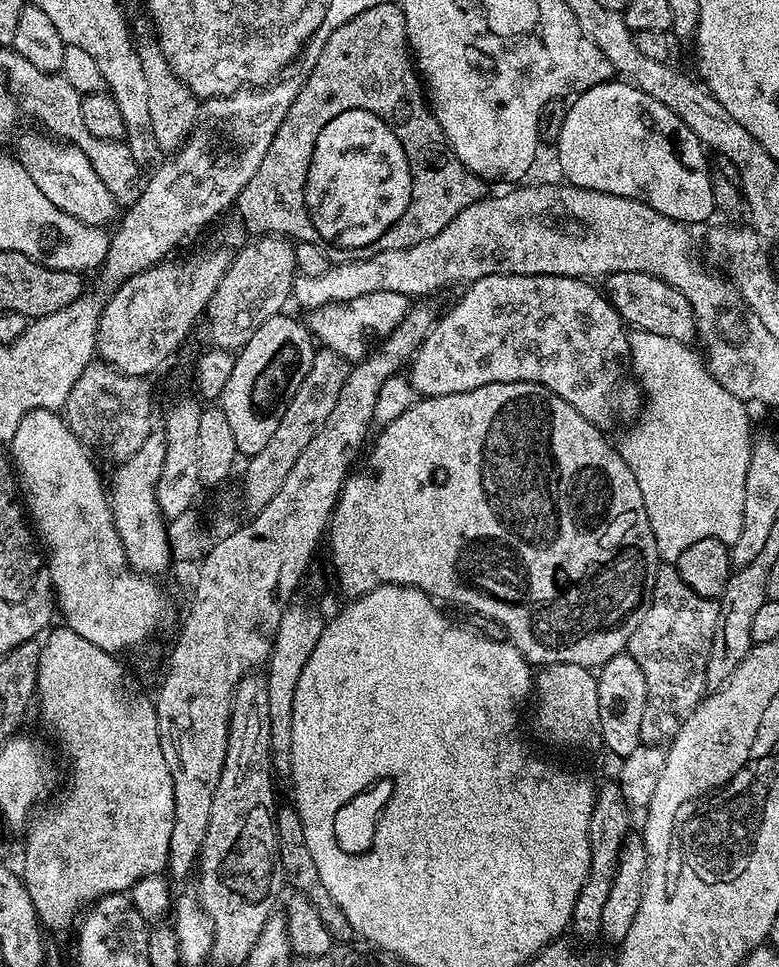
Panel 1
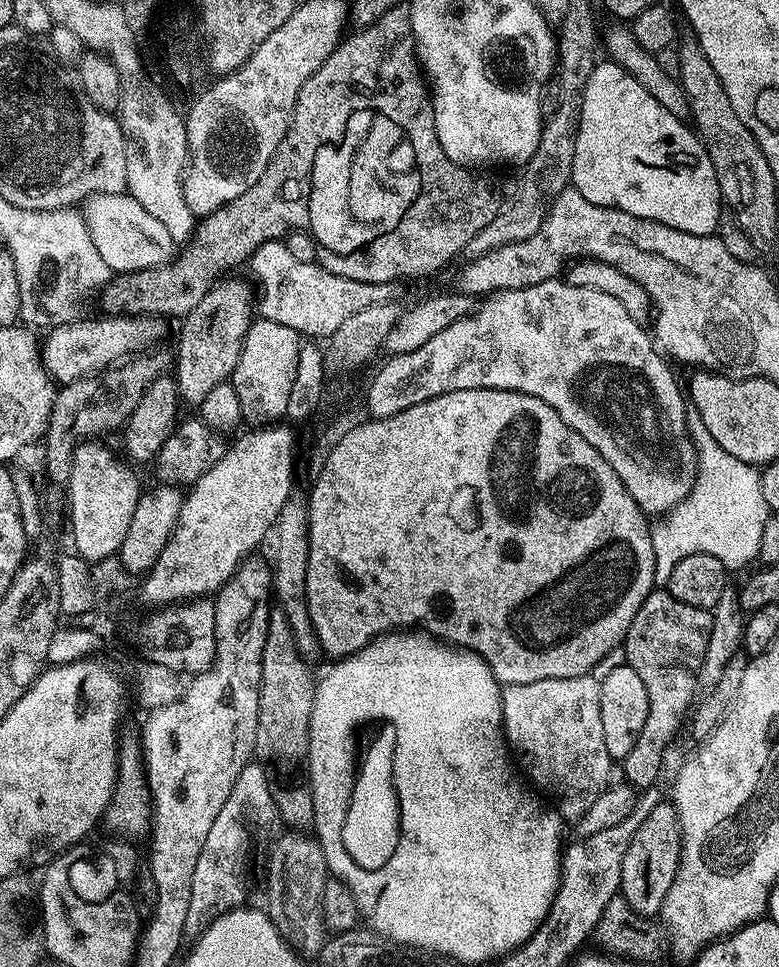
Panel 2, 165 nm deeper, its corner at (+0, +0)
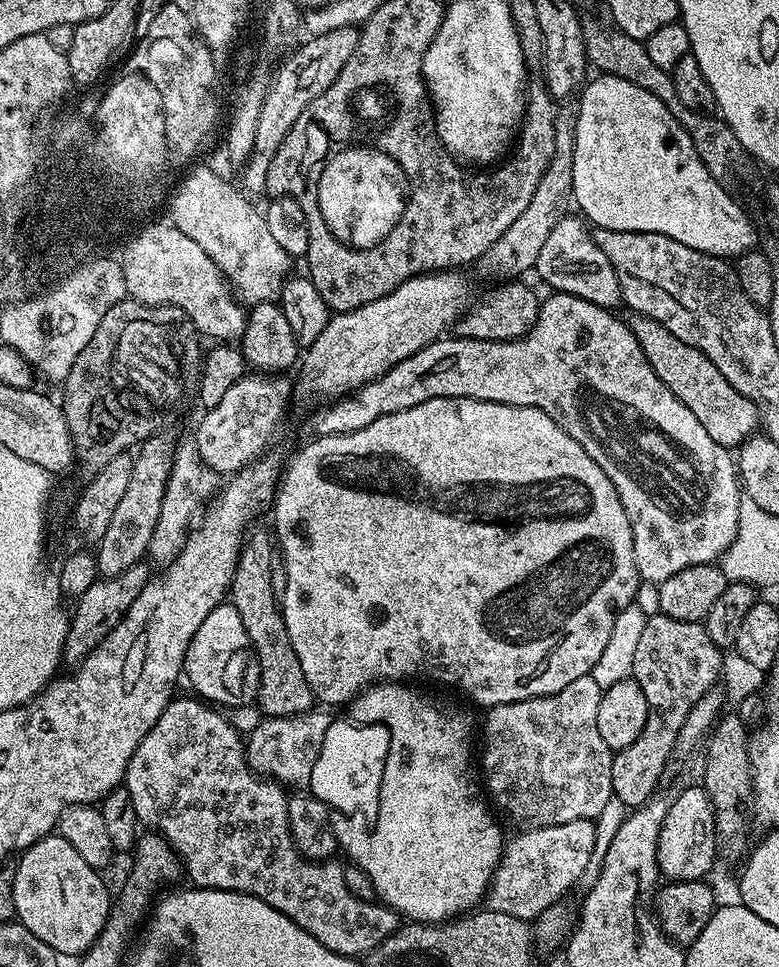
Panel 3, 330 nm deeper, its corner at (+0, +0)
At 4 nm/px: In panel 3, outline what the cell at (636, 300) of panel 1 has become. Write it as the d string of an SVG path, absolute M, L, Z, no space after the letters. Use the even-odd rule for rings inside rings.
M567 214L547 235L538 253L534 272L549 284L552 292L565 292L609 310L619 309L624 304L624 295L618 274L614 274L614 266L610 266L606 254L602 254L602 246L598 246L589 225L579 215L576 216Z

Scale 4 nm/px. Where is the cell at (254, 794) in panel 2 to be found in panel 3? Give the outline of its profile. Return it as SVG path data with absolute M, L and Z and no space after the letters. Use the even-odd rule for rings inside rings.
M313 710L304 712L300 716L264 716L258 722L258 726L254 726L254 730L247 733L246 751L248 754L248 764L253 772L263 773L265 777L271 778L281 786L289 786L288 784L307 785L310 778L310 770L314 770L314 762L318 762L318 754L322 750L322 741L326 738L326 730L330 730L333 717L327 716L324 712Z

